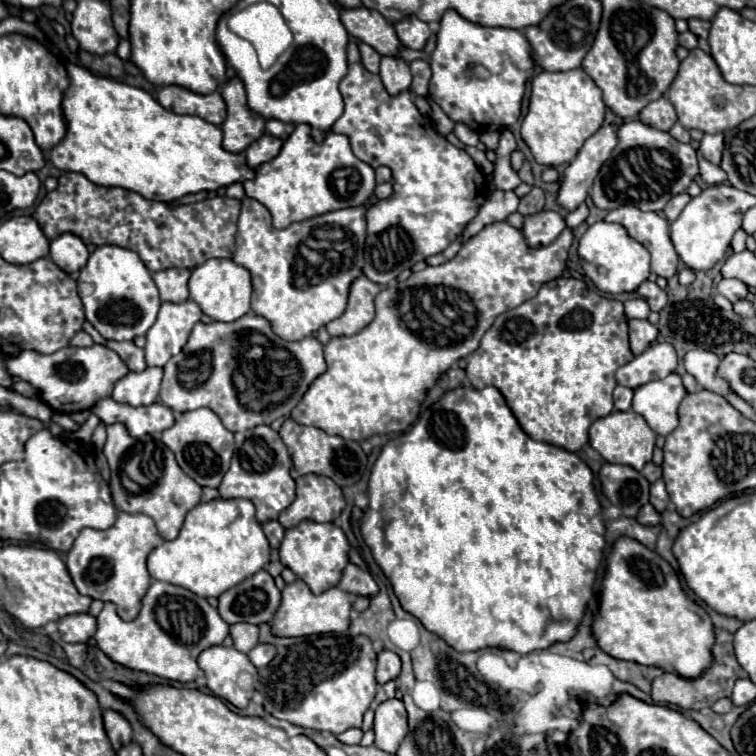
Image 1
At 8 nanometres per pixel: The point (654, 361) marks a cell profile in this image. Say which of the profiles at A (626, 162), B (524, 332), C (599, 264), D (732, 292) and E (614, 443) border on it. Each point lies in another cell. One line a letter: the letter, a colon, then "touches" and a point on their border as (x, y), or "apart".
A: apart
B: touches (619, 367)
C: apart
D: apart
E: apart

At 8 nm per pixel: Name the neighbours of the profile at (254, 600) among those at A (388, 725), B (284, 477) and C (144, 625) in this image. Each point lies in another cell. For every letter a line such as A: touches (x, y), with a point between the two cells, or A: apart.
A: apart
B: apart
C: touches (221, 617)

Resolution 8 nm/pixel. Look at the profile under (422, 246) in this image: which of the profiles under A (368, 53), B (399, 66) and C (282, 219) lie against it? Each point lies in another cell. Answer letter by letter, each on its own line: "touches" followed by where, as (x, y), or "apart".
A: touches (361, 61)
B: touches (387, 90)
C: touches (352, 149)

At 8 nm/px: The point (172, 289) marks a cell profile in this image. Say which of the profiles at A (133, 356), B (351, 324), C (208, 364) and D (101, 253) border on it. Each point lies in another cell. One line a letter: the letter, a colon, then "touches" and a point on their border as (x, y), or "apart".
A: apart
B: apart
C: apart
D: touches (157, 287)

